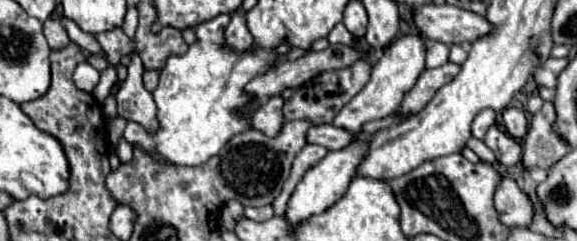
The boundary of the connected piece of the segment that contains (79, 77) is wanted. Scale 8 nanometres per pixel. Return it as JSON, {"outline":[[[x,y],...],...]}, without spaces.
{"outline":[[[81,62],[77,68],[75,68],[75,74],[73,74],[73,82],[79,90],[83,92],[93,92],[93,88],[97,86],[99,82],[99,72],[89,64],[89,62]]]}

